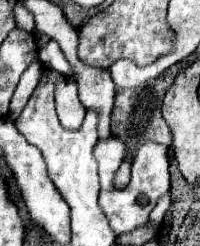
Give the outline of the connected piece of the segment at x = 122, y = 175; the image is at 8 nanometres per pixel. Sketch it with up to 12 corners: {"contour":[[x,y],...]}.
{"contour":[[124,161],[116,173],[114,185],[126,187],[130,181],[130,161]]}

